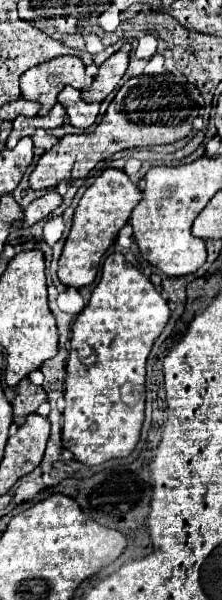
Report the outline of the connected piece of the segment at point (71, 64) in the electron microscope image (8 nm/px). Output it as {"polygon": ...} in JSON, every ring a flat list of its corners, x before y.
{"polygon":[[63,55,63,57,55,57,55,59,51,59,51,61,45,61,45,63,41,63,41,65,31,67,29,71,25,71,25,73,21,75,21,95,23,95,25,99,31,99,31,101,41,103,39,115,47,115,47,113,53,109,53,105,57,103,57,93,59,93,63,87,71,85,71,87,75,87,75,89,87,89,91,83,93,83,93,77,89,77,89,75,85,73,83,61,81,61,79,57,75,57,75,55]]}

